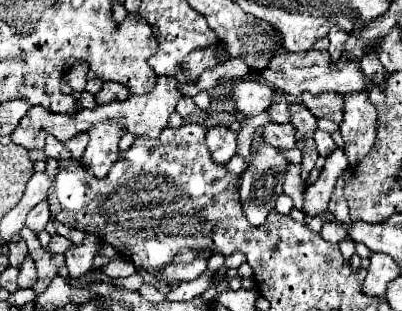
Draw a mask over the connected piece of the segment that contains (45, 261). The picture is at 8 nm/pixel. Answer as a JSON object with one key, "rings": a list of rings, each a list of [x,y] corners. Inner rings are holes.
{"rings":[[[23,228],[21,232],[19,232],[19,236],[27,242],[27,246],[29,246],[29,256],[35,260],[35,264],[37,264],[37,274],[39,274],[39,278],[37,278],[37,284],[33,286],[33,290],[37,290],[37,292],[43,292],[49,284],[51,284],[51,280],[59,274],[59,270],[63,268],[63,256],[59,256],[59,254],[47,254],[47,252],[43,252],[43,248],[41,248],[41,244],[39,244],[39,238],[29,230],[29,228]]]}

